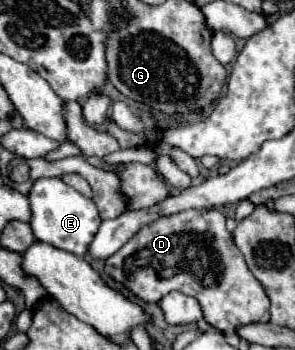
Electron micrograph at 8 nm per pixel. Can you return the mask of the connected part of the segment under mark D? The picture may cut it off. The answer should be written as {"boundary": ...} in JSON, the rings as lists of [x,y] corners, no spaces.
{"boundary":[[[217,208],[183,210],[143,226],[105,260],[105,272],[147,304],[157,304],[173,290],[197,298],[203,318],[223,334],[253,322],[269,322],[269,298],[249,272]]]}

